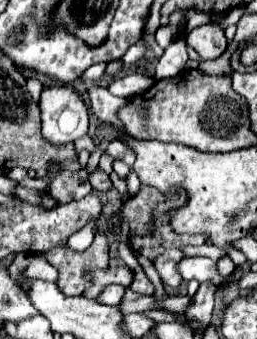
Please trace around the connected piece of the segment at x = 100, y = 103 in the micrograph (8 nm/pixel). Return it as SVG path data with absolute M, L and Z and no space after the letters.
M89 86L85 94L89 98L89 108L97 120L115 124L115 128L123 128L123 124L115 120L115 108L119 108L119 104L125 104L127 102L125 98L111 96L107 88L101 88L101 86Z

